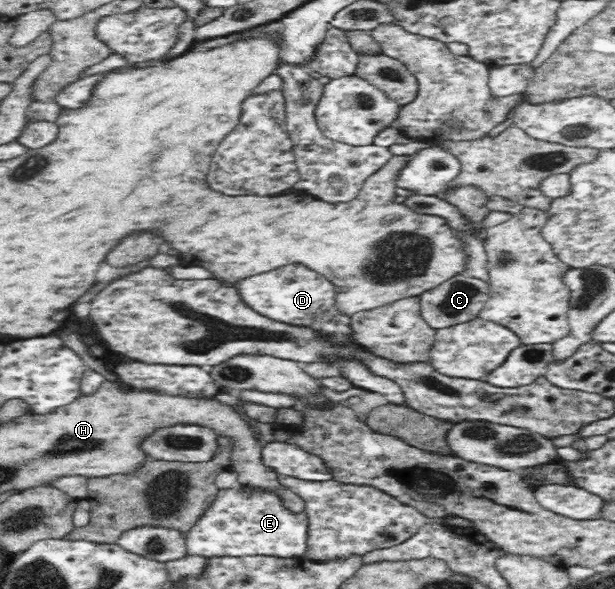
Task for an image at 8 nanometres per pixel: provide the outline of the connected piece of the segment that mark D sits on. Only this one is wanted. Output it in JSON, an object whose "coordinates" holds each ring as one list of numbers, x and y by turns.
{"coordinates":[[289,264,263,275,243,278,237,281,234,287,241,302,264,319,295,328,308,328,334,348,365,349,355,339,354,328,351,325,352,316,339,311,338,304,335,303,337,291,333,286,325,277,311,271,310,268,305,268,303,264]]}

